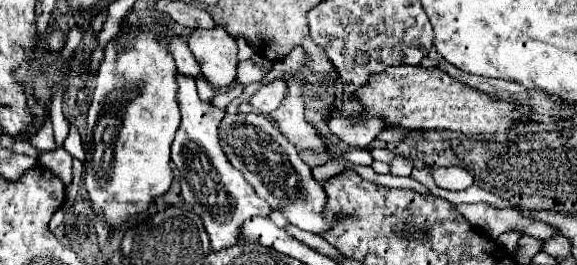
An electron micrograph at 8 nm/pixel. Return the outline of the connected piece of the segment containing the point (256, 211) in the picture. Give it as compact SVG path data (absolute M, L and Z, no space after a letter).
M177 73L177 105L181 113L181 125L171 145L171 159L179 169L181 193L191 209L201 217L209 235L211 247L223 249L241 243L241 227L249 217L269 217L271 207L267 201L257 197L255 189L245 181L223 153L219 143L219 123L225 117L225 109L215 107L211 101L201 101L191 75Z

